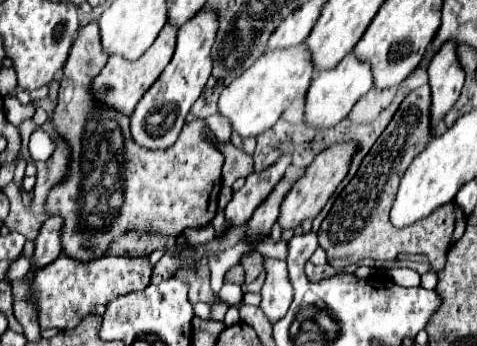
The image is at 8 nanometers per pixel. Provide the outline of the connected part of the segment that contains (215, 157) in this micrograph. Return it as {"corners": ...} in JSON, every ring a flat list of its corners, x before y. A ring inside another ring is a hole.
{"corners":[[92,21,80,31,76,43,70,49,70,57,64,65,64,75,58,91,58,105,52,117,58,133,72,147,72,163,70,163,68,177,60,185,56,185,48,195,48,211,50,215,64,217,66,221,64,235,62,235,64,255,78,261,92,261,96,257,102,257,110,241,124,235,128,227,136,227,140,231,154,229,168,237,170,235,178,237,184,229,190,229,190,227,198,229,208,225,216,215,216,209,218,209,216,197,222,187,220,171,222,171,224,155,216,147,212,147,208,141,204,141,204,133,210,131,204,119,186,123,172,147,160,149,160,151,148,151,136,145,136,141,132,141,130,117,118,113,112,107,92,109,92,107,98,107,98,103,92,97,90,85,94,77,100,73,100,69,106,65,106,61,108,61,108,55,102,49,98,25],[118,193,122,193,122,199,120,199,122,203,112,203,118,197]]}

